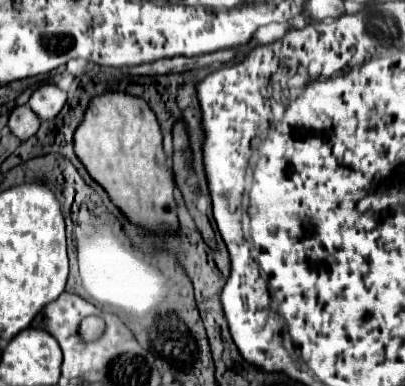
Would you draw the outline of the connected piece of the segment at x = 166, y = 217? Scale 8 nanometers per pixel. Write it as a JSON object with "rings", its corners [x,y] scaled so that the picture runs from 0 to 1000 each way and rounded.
{"rings":[[[314,238],[230,249],[200,321],[185,332],[180,389],[220,456],[269,503],[319,575],[363,601],[388,601],[398,580],[412,580],[417,601],[437,601],[437,482],[412,435],[398,332],[358,259]]]}

